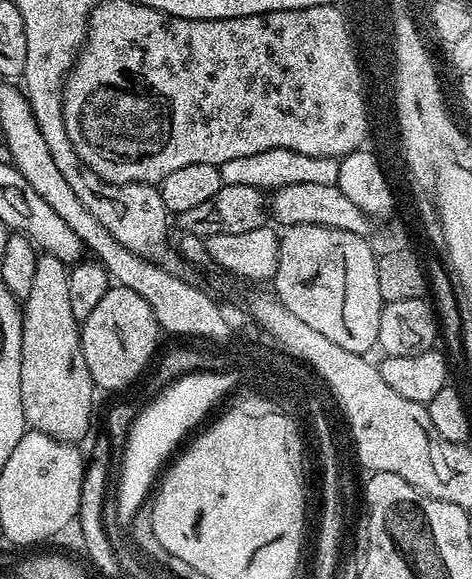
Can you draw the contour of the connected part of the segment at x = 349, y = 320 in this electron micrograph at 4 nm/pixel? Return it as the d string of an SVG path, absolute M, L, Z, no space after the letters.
M304 224L288 226L281 231L278 239L278 270L272 279L273 293L279 302L299 320L304 320L308 328L320 332L332 344L348 348L348 352L369 355L378 344L380 336L380 312L384 305L380 296L380 283L376 281L378 258L367 239L360 234L344 232L336 228L324 228Z

